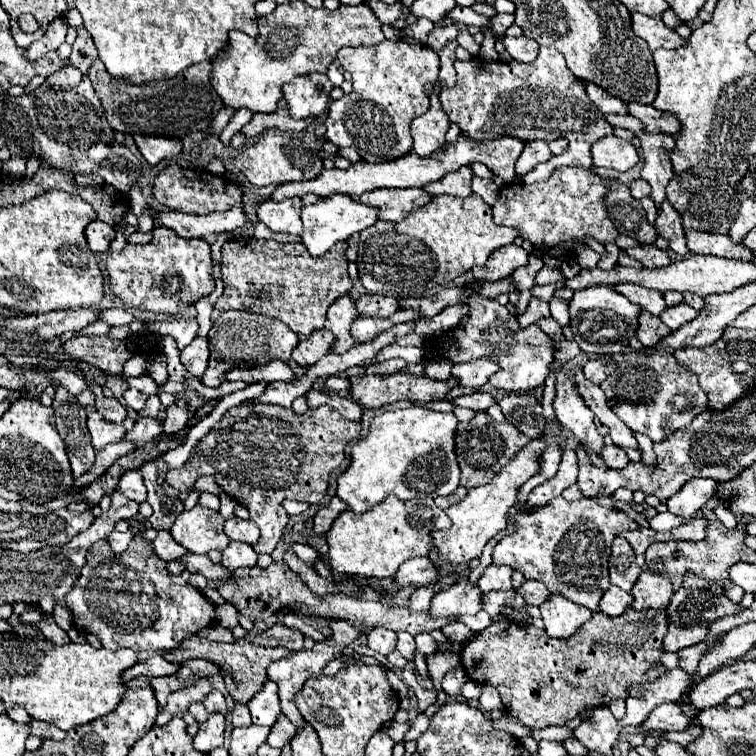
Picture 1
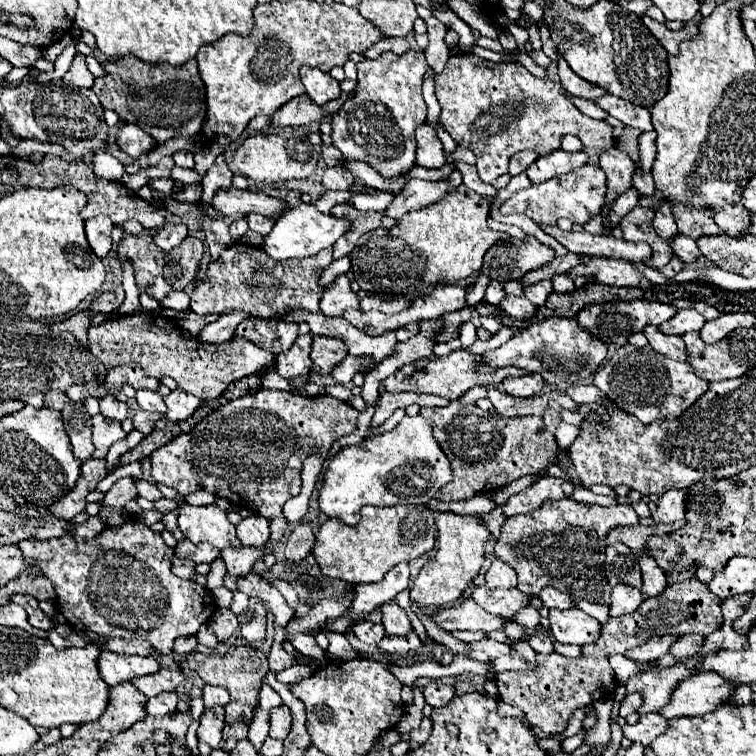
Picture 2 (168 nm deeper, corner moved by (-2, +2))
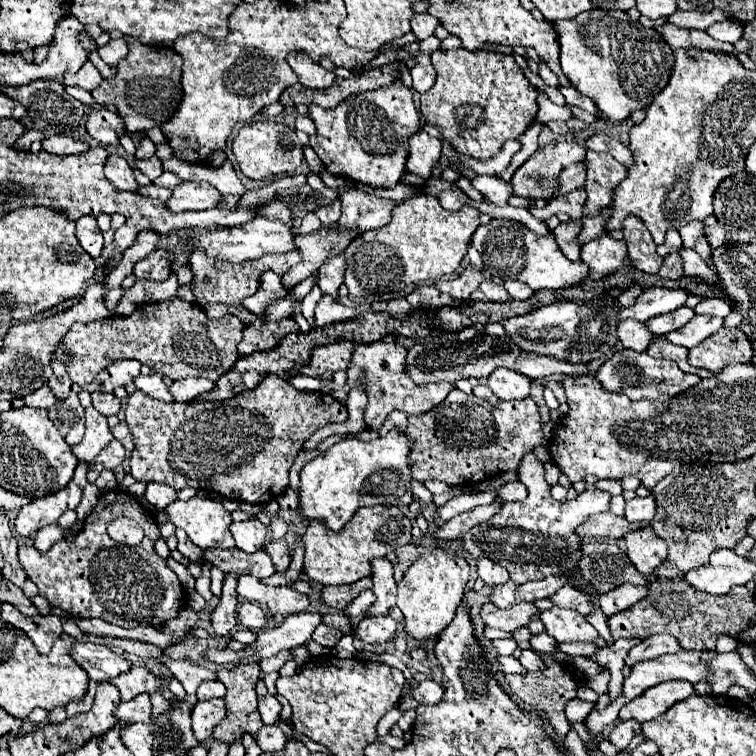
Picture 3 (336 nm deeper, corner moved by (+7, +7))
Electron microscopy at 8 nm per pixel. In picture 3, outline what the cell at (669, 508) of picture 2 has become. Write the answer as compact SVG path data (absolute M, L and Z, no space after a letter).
M653 495L649 497L635 497L625 503L625 519L629 523L633 521L645 521L649 523L655 515L655 499Z

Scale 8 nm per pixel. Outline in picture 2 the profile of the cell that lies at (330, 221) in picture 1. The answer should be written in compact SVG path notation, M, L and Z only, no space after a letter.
M300 204L276 220L272 232L264 238L262 248L266 252L270 252L270 256L274 260L316 256L320 250L330 248L340 236L344 236L348 232L348 228L350 228L350 220L338 218L334 214L324 214L314 204Z

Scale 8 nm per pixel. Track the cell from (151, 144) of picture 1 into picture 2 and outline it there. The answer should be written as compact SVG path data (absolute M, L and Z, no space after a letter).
M124 124L124 126L120 128L116 140L118 140L120 148L122 148L128 156L132 156L134 160L140 158L140 156L144 156L144 154L150 154L150 152L156 150L156 146L158 146L158 142L156 142L150 134L142 132L142 130L140 130L138 126L134 126L134 124Z

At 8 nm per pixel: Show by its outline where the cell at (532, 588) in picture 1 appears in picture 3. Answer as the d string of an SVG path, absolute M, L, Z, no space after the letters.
M561 587L551 599L557 603L557 607L575 609L575 611L579 611L583 617L587 617L587 615L591 615L591 613L595 611L593 601L591 601L585 593L581 593L579 589L573 589L573 587Z

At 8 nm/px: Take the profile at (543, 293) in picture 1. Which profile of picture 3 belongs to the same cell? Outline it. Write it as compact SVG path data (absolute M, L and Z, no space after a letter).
M601 233L601 237L585 241L581 245L581 261L585 261L595 273L607 275L619 267L623 267L623 259L627 255L625 241L615 241Z

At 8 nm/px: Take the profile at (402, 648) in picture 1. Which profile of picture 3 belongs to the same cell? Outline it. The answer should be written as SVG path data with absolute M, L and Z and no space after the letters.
M373 559L373 591L377 601L369 607L369 615L387 615L391 607L395 607L397 583L393 579L393 565L389 559Z

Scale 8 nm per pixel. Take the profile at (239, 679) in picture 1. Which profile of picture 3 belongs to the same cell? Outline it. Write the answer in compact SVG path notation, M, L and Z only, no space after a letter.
M251 663L251 665L235 665L231 669L221 669L217 673L217 679L227 687L227 695L225 695L227 717L213 731L215 741L231 745L231 743L239 741L245 733L257 737L257 731L263 727L259 711L257 711L257 693L255 693L255 683L259 679L259 665Z

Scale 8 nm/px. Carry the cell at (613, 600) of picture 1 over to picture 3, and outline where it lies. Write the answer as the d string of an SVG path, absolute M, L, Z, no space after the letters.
M625 583L625 585L621 585L621 587L617 587L617 589L601 595L599 597L599 605L601 605L603 613L607 617L611 617L611 615L615 615L619 611L625 611L631 605L639 603L645 595L647 595L647 587Z

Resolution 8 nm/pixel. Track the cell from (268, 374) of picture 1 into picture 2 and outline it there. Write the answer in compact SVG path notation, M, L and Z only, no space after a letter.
M158 312L116 316L108 318L100 326L92 326L88 330L88 350L108 370L134 362L154 378L174 378L182 390L198 396L204 402L216 400L230 382L240 380L242 376L252 376L254 372L264 372L266 368L274 370L274 354L254 346L244 338L234 338L232 342L224 342L218 346L196 344L196 340L186 344L180 340L180 328Z

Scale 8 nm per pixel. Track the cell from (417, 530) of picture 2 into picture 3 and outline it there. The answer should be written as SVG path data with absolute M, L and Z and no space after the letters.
M361 507L353 519L339 531L333 533L323 523L311 521L307 531L303 533L303 549L305 549L305 561L303 571L309 575L309 579L321 583L321 585L349 585L363 577L371 575L371 559L373 557L385 557L387 553L393 553L399 547L405 547L411 543L411 519L397 507Z

